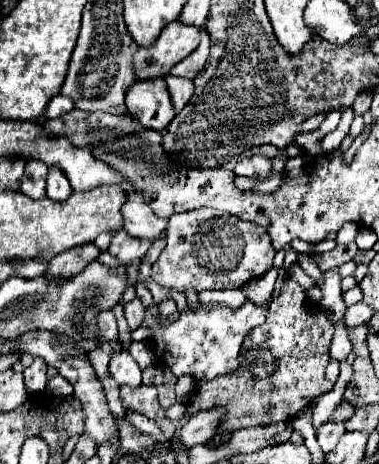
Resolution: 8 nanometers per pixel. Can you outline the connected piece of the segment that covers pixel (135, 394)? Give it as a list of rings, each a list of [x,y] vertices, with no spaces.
[[[140,385],[138,389],[120,387],[120,399],[122,399],[122,405],[126,407],[126,411],[134,411],[134,413],[146,415],[148,419],[154,419],[160,425],[166,439],[172,439],[172,435],[176,433],[178,421],[168,419],[164,415],[164,409],[158,403],[154,385]]]

